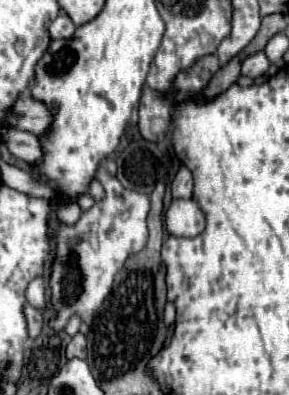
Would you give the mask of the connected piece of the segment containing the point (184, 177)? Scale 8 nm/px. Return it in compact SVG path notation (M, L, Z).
M180 166L178 176L174 176L170 190L174 198L192 198L192 174L186 166Z

